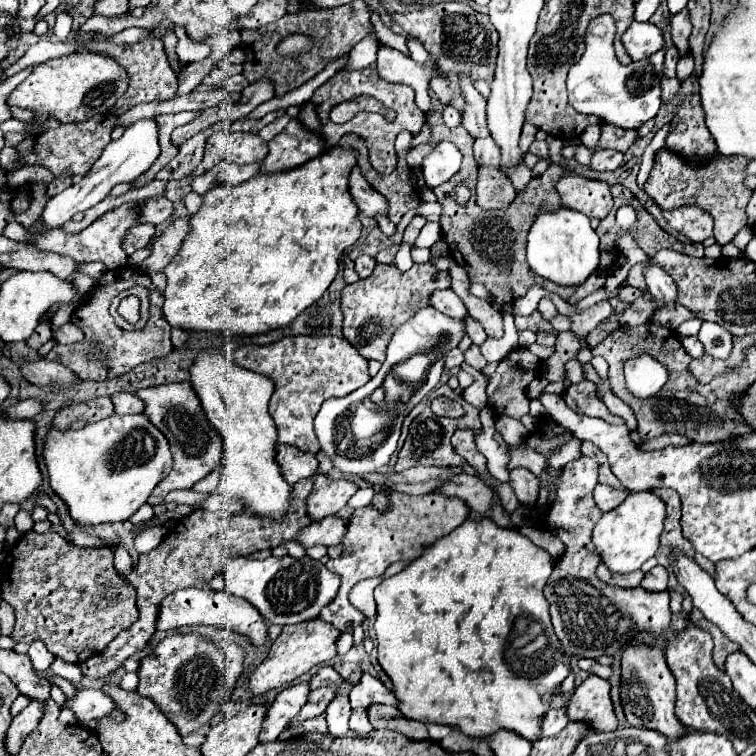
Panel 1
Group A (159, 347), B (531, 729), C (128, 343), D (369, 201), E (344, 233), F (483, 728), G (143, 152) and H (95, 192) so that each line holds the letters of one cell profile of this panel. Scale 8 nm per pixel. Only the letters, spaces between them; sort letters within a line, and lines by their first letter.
A C
B F
D
E
G H

